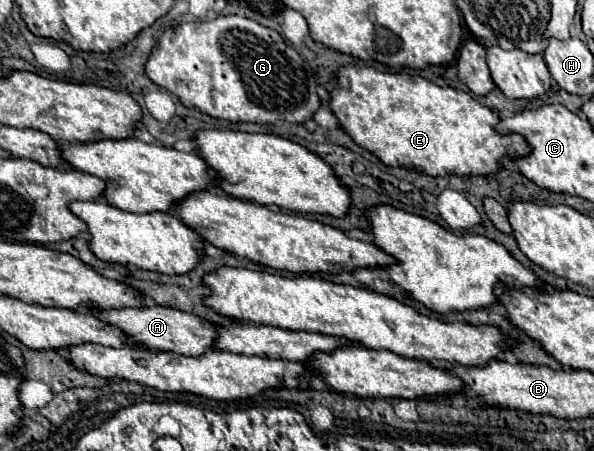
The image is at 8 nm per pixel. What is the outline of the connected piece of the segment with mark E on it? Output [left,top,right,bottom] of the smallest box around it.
[331,65,531,177]

